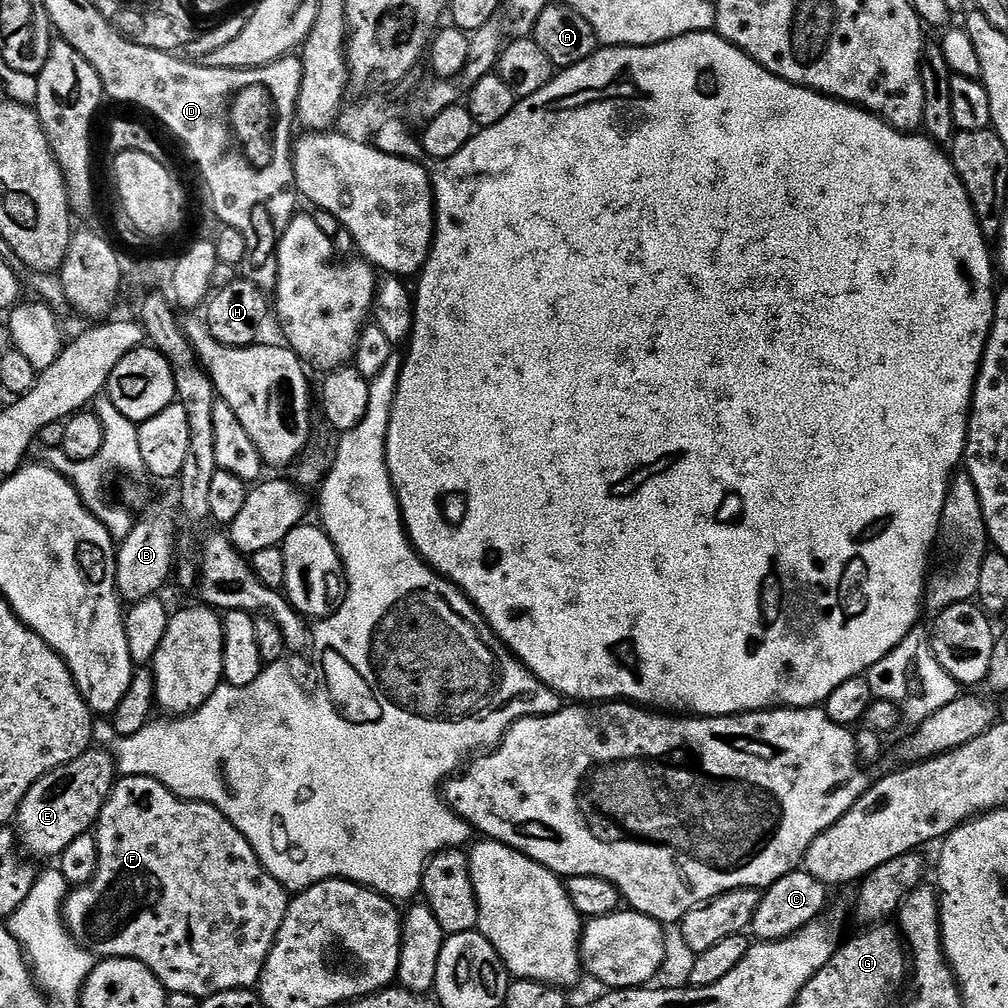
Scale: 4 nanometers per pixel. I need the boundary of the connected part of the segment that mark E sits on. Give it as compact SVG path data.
M93 746L78 758L50 770L22 798L20 811L14 820L18 827L18 840L36 856L59 857L74 842L74 838L87 836L95 829L100 812L118 779L113 753Z

